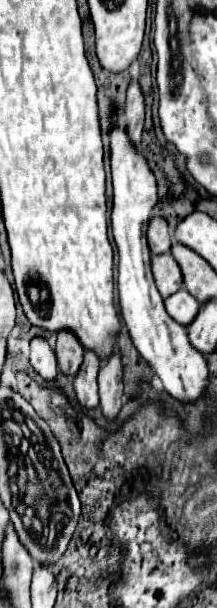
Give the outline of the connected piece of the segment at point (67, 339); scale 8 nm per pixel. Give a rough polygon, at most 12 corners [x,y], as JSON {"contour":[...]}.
{"contour":[[68,330],[56,334],[56,358],[64,374],[74,376],[84,348]]}

